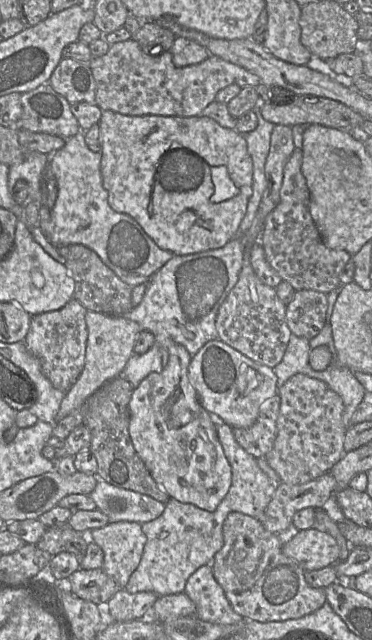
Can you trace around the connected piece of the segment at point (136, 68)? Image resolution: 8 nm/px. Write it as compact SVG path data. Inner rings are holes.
M133 38L110 45L106 54L91 59L90 68L96 82L96 105L102 111L111 110L127 116L198 116L215 100L217 93L223 88L231 84L237 84L240 87L257 87L261 83L256 74L215 55L210 55L199 64L177 67L173 63L171 51L165 51L159 56L150 56Z

